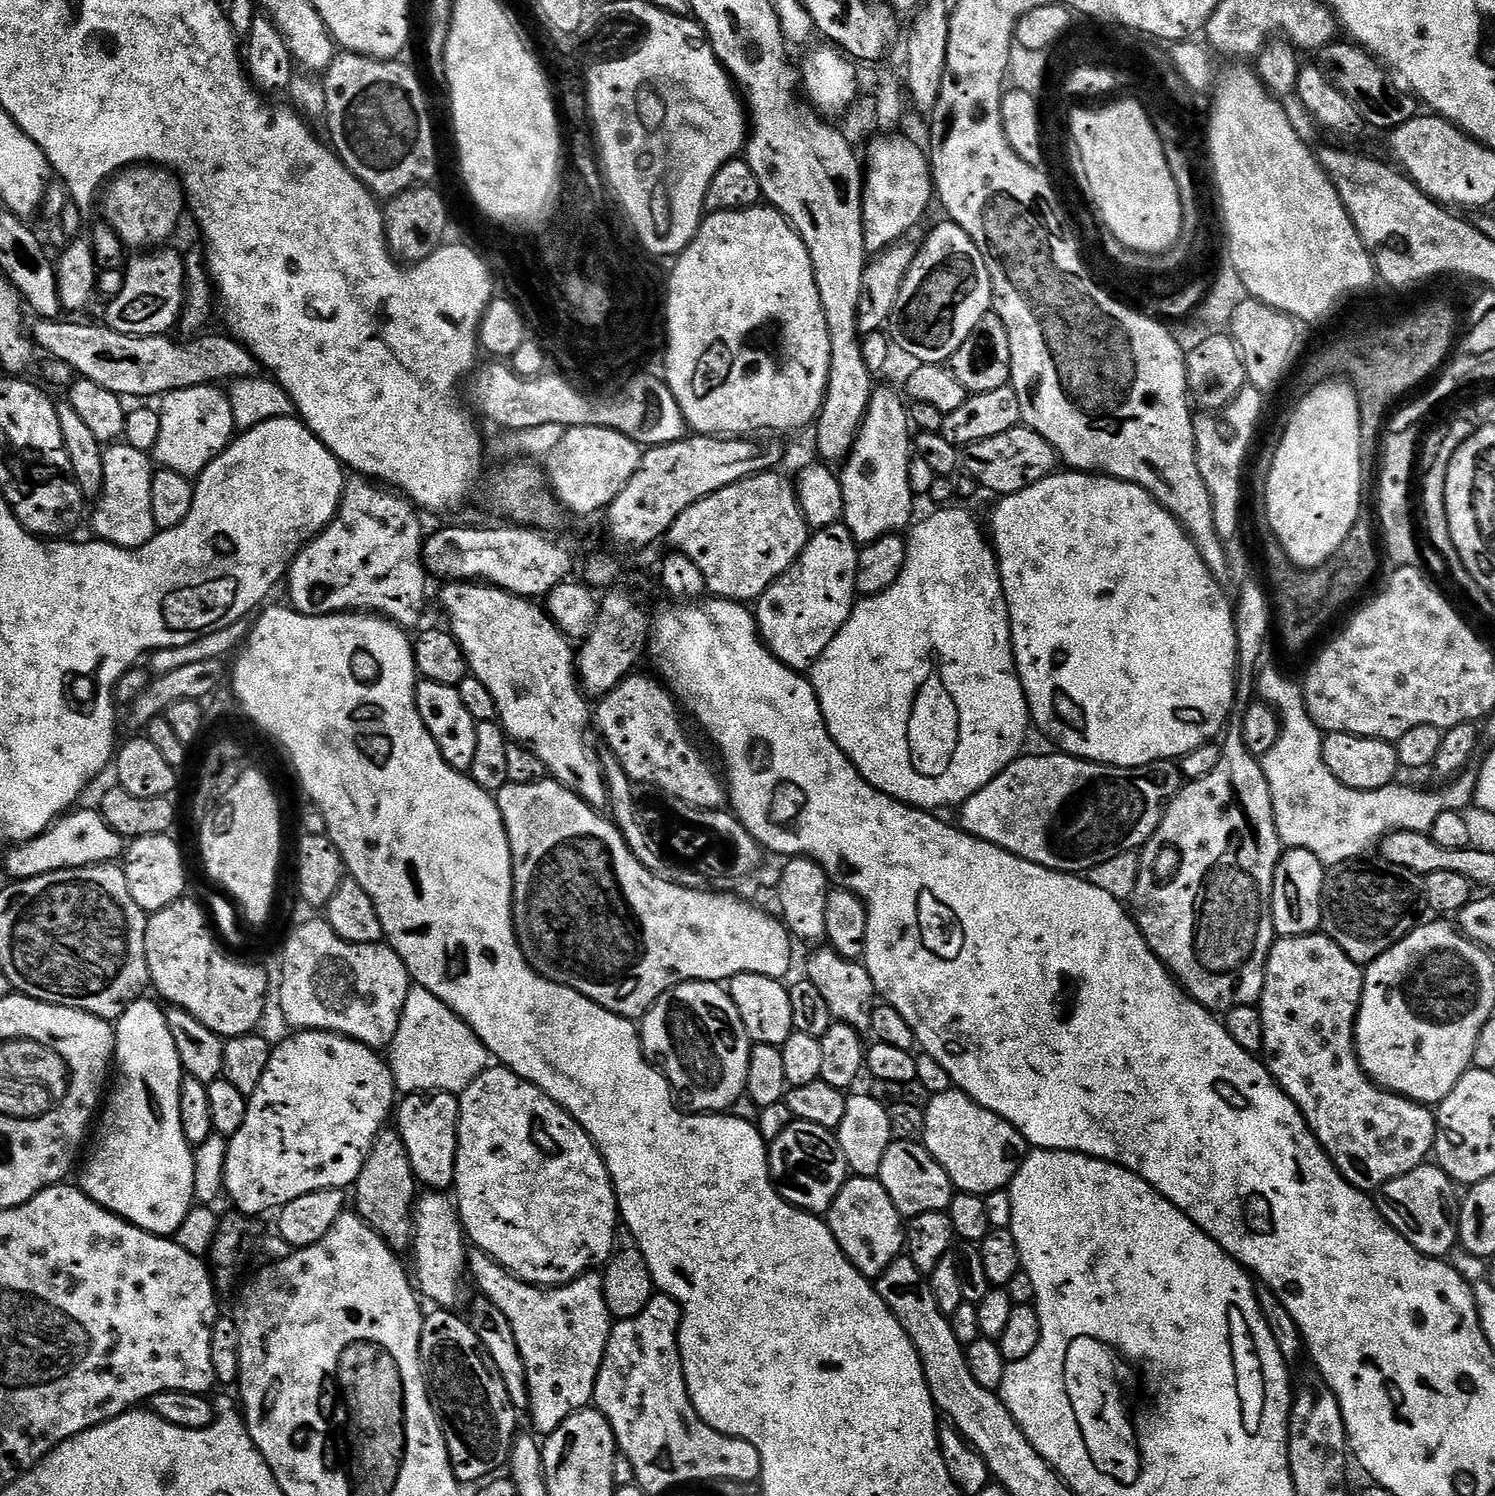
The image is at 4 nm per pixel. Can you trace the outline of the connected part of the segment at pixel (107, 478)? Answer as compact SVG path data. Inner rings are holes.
M123 442L107 445L103 454L103 490L92 524L99 539L120 548L140 548L157 532L151 509L151 481L154 462L147 452Z

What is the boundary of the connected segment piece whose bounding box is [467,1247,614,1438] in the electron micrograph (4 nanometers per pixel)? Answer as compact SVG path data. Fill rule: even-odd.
M478 1247L469 1251L467 1271L471 1283L473 1280L481 1294L504 1315L512 1331L512 1340L520 1351L524 1376L528 1379L528 1412L537 1428L535 1431L546 1438L558 1430L566 1418L589 1407L596 1395L598 1370L614 1323L606 1306L603 1275L593 1270L569 1284L541 1288L519 1280Z

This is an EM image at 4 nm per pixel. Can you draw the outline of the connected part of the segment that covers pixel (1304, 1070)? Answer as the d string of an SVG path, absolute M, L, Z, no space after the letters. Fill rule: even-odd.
M1313 934L1311 936L1281 936L1272 945L1270 954L1266 958L1266 970L1264 971L1264 985L1258 1001L1262 1020L1262 1034L1264 1035L1263 1055L1266 1057L1268 1071L1286 1095L1293 1100L1296 1108L1306 1118L1310 1130L1318 1138L1320 1145L1324 1147L1328 1157L1336 1164L1340 1173L1359 1188L1361 1192L1375 1193L1386 1182L1406 1174L1410 1170L1419 1168L1433 1155L1436 1147L1436 1117L1431 1107L1420 1104L1417 1100L1407 1100L1405 1096L1399 1096L1397 1092L1390 1092L1386 1088L1375 1084L1364 1072L1360 1065L1360 1057L1356 1054L1356 1015L1360 1013L1360 999L1364 993L1364 972L1361 965L1355 964L1344 953L1342 946L1338 946L1328 936Z

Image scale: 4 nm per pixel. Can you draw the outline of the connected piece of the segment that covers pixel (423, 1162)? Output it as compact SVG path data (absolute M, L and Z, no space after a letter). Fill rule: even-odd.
M414 1092L405 1095L394 1112L394 1127L406 1142L410 1166L428 1190L448 1190L456 1183L460 1098L450 1092ZM404 1099L404 1101L402 1101ZM448 1188L448 1189L444 1189Z

